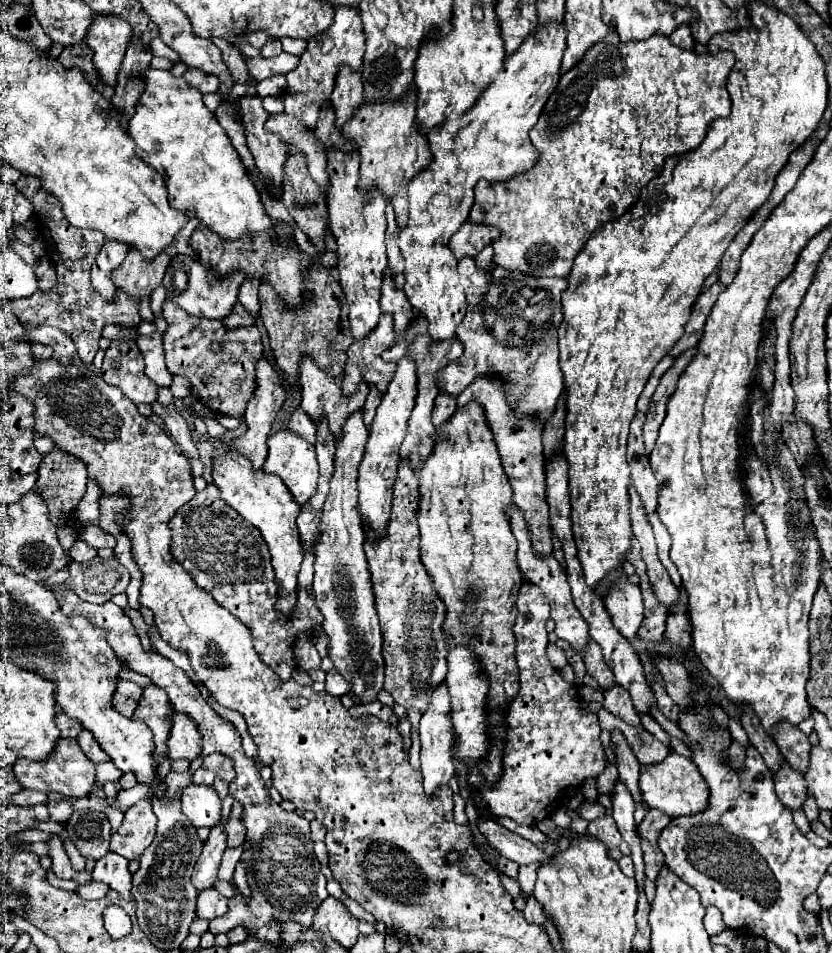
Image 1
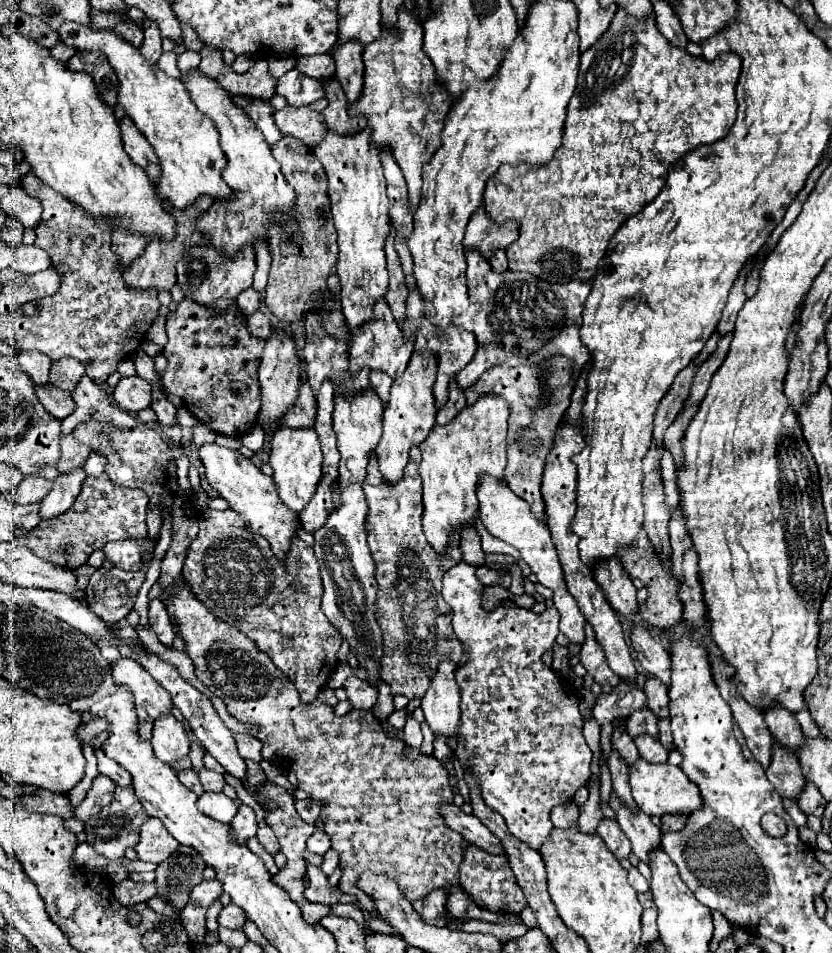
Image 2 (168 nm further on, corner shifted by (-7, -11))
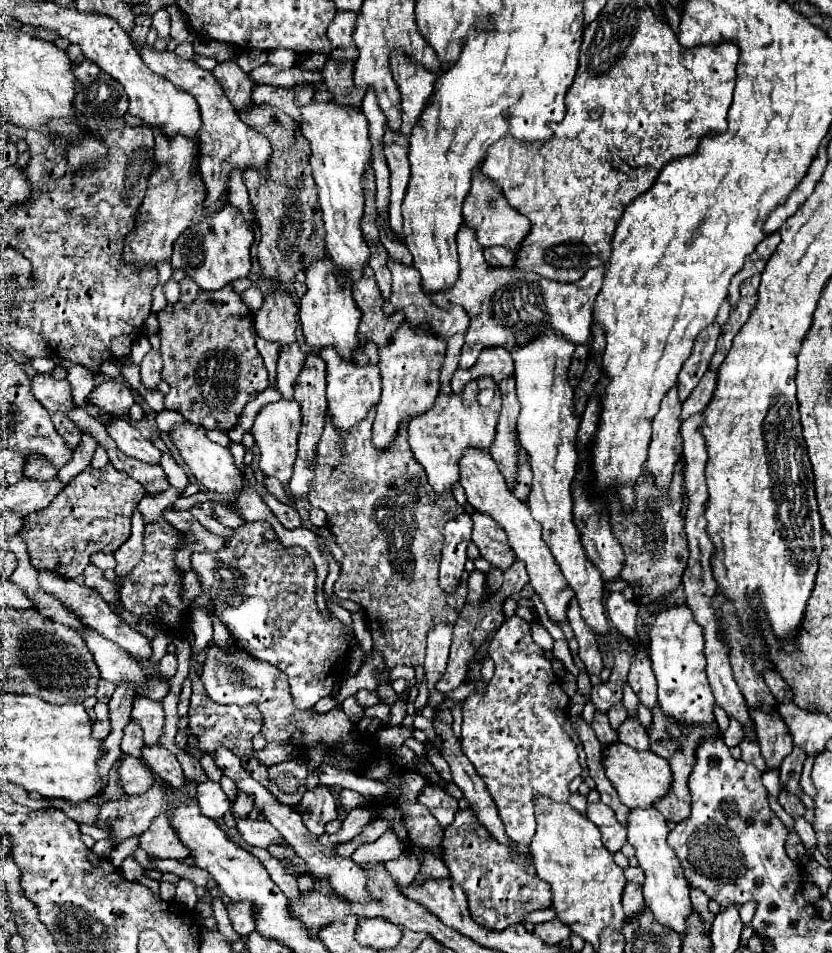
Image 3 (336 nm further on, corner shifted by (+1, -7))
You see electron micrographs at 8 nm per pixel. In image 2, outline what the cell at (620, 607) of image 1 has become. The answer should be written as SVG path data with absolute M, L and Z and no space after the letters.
M611 556L611 560L605 560L603 564L599 564L599 568L593 568L593 574L599 586L605 590L605 596L615 612L625 618L639 612L635 596L637 590L627 572L623 572L623 566L619 564L617 556Z

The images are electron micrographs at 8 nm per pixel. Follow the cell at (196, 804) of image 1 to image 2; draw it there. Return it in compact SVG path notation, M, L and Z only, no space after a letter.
M203 792L199 796L197 808L203 814L207 814L219 822L227 822L227 824L233 820L233 816L237 812L237 804L231 798L227 798L223 792Z

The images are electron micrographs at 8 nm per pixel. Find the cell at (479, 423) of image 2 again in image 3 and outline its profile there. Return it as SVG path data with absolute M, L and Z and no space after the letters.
M473 380L461 394L439 394L431 410L427 410L423 416L415 416L415 420L409 422L409 446L415 460L427 472L427 480L435 494L449 492L459 482L459 460L467 448L489 450L495 440L501 392L497 384L493 384L491 388L495 390L495 398L487 408L481 408L477 402L477 392L483 388L485 386L481 386L479 380Z

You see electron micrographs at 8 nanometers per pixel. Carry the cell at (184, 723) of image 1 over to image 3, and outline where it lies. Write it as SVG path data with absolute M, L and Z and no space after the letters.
M151 698L135 700L131 716L133 720L139 722L139 726L145 732L145 746L157 746L163 734L163 724L165 724L165 712L161 702L155 702Z

